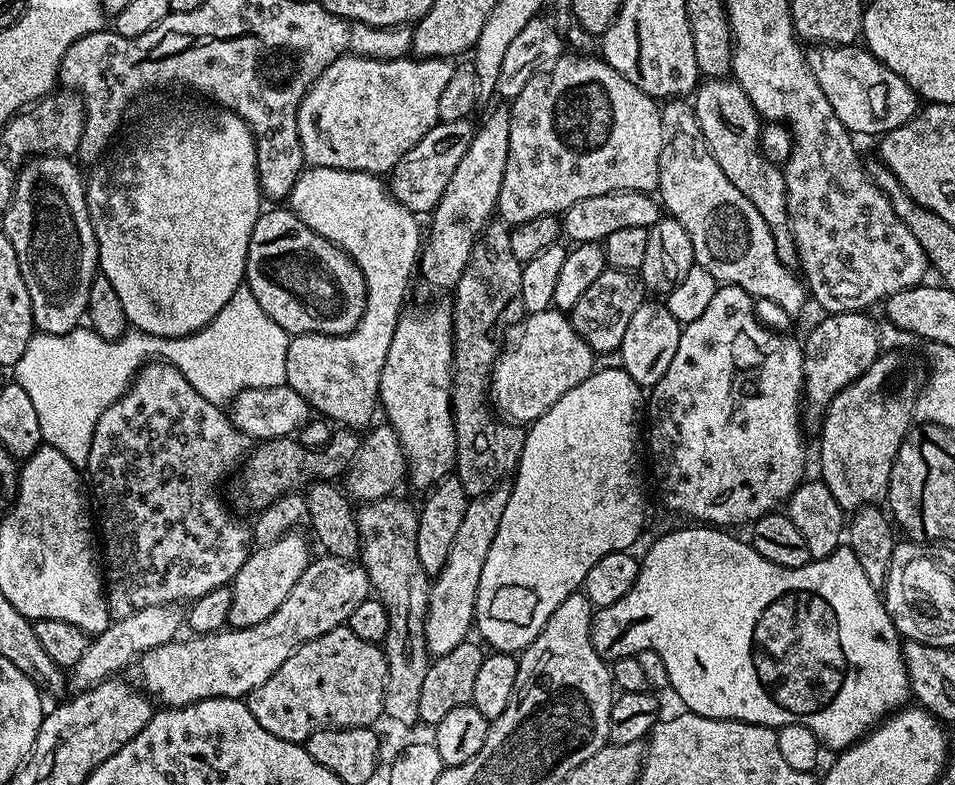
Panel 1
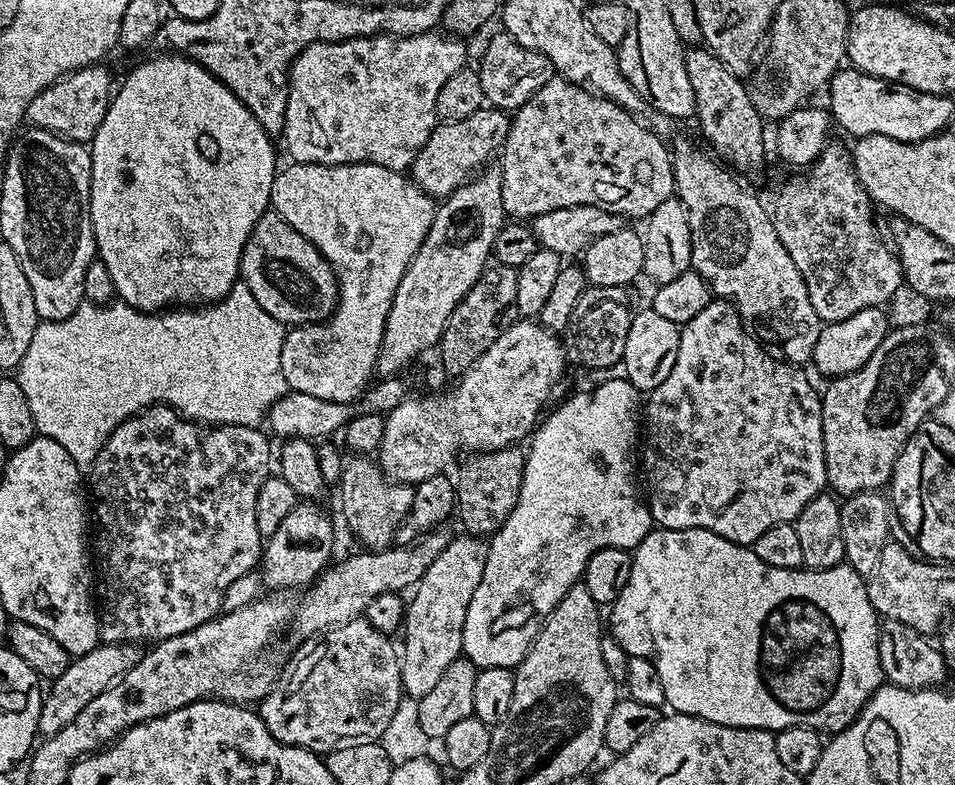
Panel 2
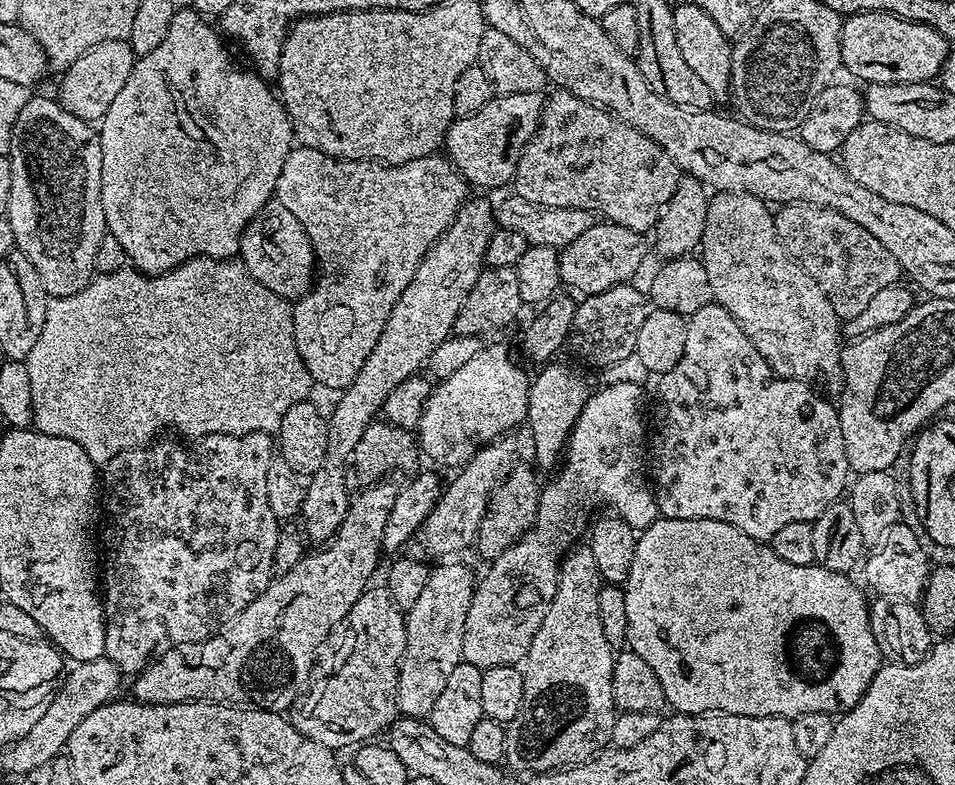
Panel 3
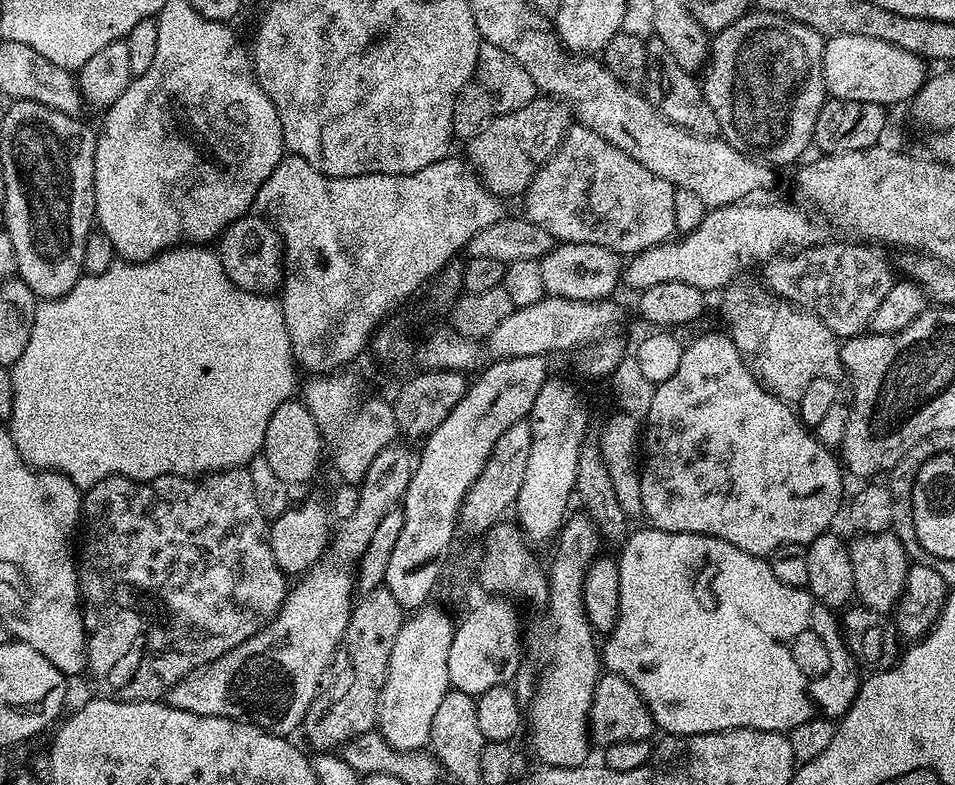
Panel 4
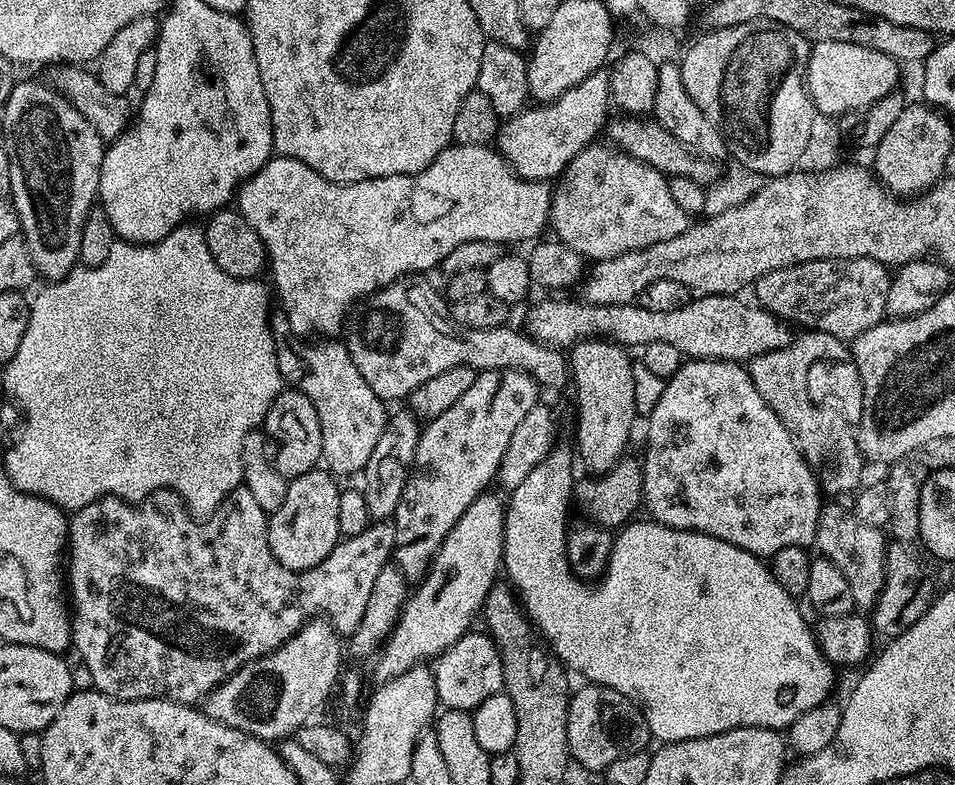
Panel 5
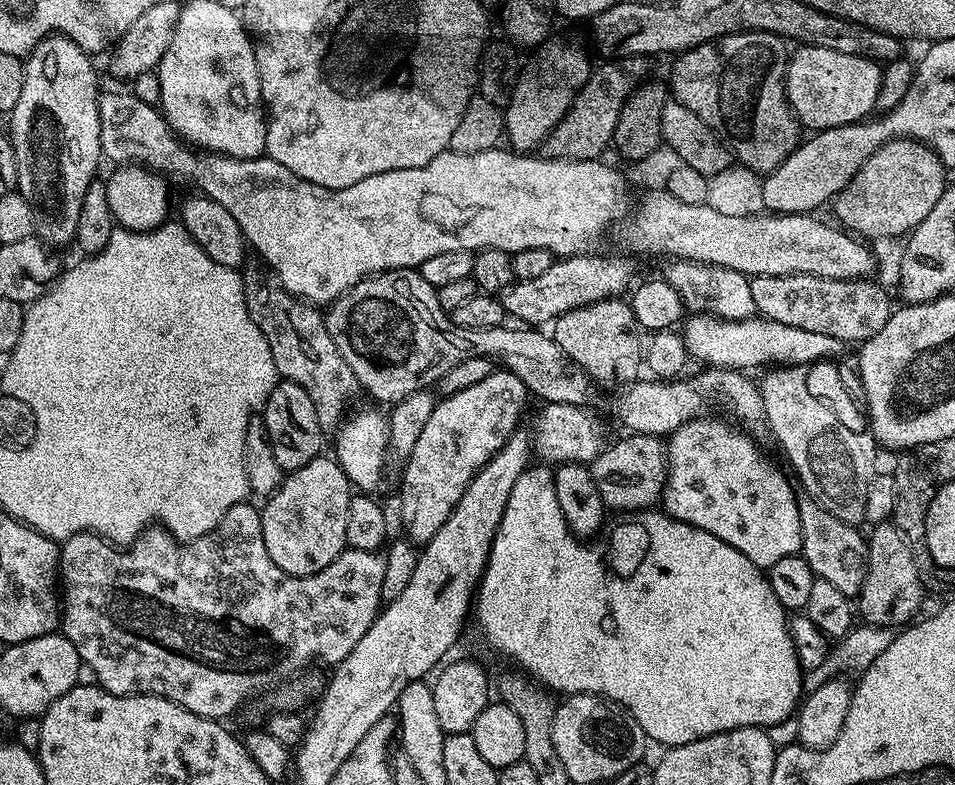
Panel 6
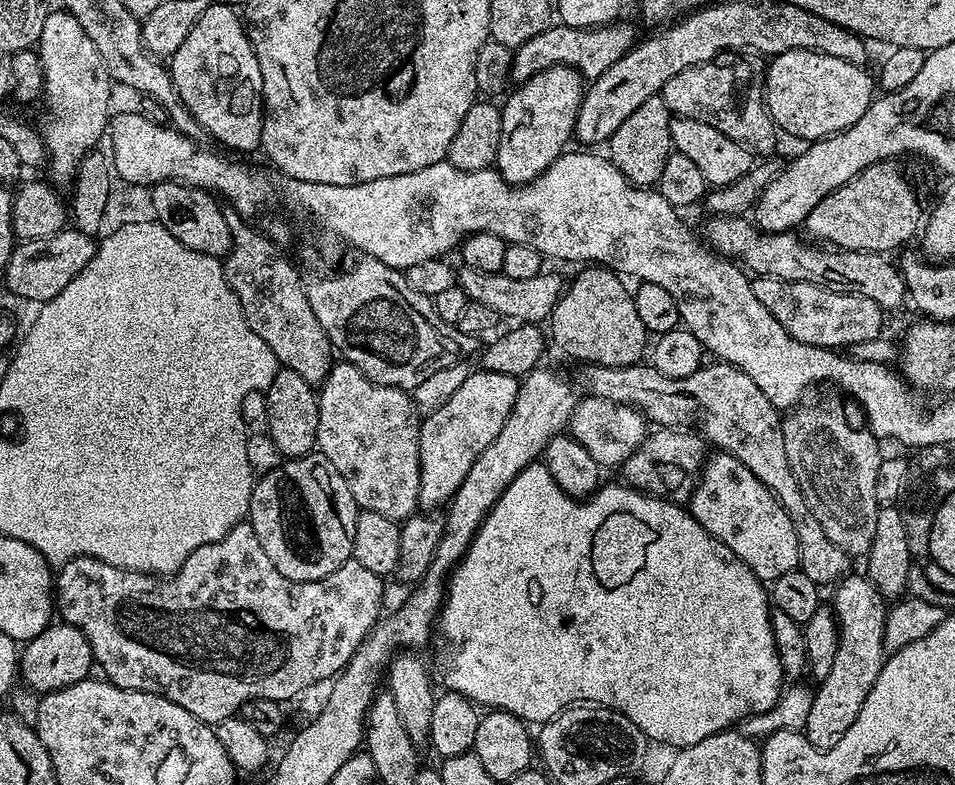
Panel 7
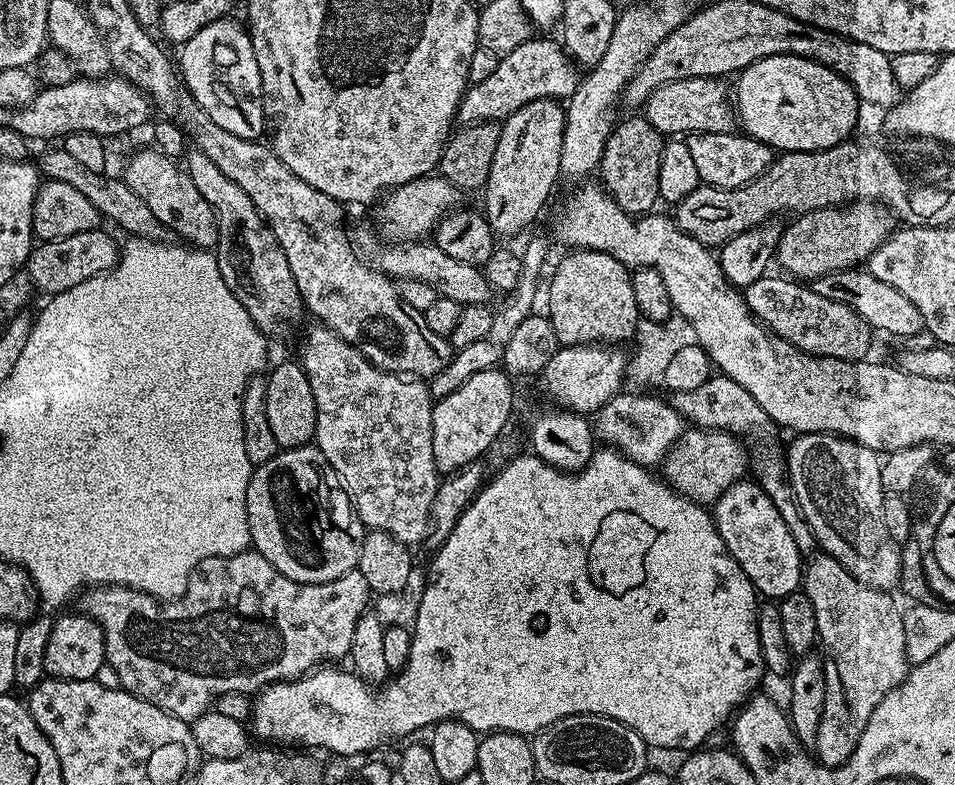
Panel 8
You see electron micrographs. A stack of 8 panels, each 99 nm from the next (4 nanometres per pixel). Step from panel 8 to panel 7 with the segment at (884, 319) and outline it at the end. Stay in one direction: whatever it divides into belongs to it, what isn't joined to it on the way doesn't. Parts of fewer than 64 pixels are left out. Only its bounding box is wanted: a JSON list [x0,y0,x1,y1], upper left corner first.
[703,216,906,310]

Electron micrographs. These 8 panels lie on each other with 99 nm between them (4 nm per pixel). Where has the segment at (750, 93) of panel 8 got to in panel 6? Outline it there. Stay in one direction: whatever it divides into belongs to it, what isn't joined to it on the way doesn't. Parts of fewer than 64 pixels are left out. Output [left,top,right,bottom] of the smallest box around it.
[784,44,882,130]

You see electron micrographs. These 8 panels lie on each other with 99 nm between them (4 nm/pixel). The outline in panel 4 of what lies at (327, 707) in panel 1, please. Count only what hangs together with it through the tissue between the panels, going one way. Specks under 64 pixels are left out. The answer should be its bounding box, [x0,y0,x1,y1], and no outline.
[302,586,406,750]

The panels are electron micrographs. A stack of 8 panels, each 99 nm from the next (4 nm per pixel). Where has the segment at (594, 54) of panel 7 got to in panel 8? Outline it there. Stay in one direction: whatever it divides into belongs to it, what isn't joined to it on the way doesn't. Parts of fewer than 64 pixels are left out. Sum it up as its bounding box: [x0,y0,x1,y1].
[456,38,582,126]

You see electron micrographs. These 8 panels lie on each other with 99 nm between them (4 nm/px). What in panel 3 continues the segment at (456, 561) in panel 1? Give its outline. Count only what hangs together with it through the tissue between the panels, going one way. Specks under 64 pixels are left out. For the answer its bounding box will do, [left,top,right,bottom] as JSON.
[396,566,474,717]

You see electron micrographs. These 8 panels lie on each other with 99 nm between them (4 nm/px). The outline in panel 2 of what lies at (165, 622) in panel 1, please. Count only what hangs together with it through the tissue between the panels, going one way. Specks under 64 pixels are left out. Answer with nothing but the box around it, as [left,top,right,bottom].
[37,643,142,736]

